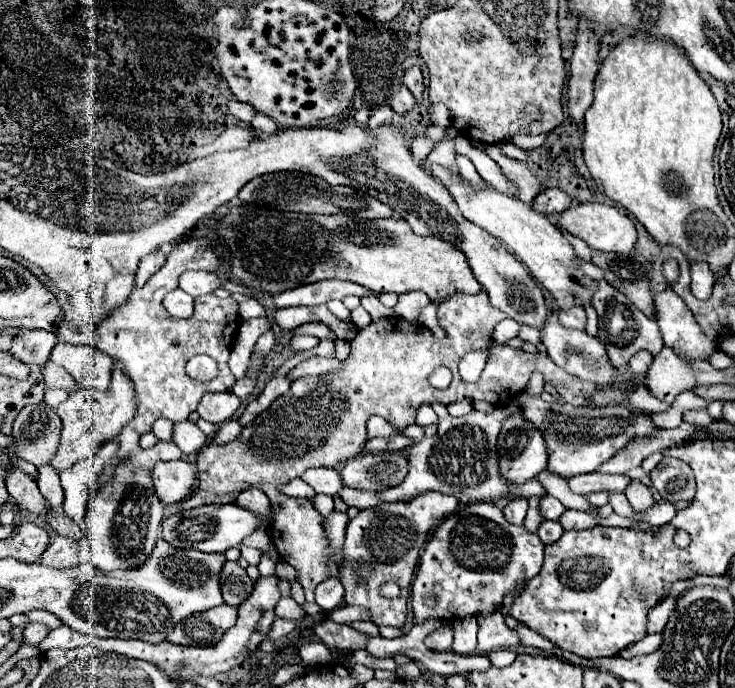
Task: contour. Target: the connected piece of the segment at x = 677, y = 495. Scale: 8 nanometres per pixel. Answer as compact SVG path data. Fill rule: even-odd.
M663 458L653 472L649 472L649 478L657 492L667 502L679 502L679 500L693 500L695 496L695 476L693 470L677 460L677 458Z

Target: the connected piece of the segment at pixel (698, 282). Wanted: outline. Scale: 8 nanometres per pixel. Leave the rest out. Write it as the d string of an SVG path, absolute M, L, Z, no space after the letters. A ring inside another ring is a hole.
M691 264L691 292L695 298L699 300L709 300L711 298L711 290L713 290L713 284L715 284L715 276L713 272L709 270L707 264Z

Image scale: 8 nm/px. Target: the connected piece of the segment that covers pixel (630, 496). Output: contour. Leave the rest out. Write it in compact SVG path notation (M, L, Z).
M631 480L631 484L625 488L625 496L631 502L631 506L639 512L645 512L653 506L653 496L649 486L645 486L641 480Z

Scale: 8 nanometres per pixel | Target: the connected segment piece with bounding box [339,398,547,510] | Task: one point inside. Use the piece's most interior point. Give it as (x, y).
(460, 460)

